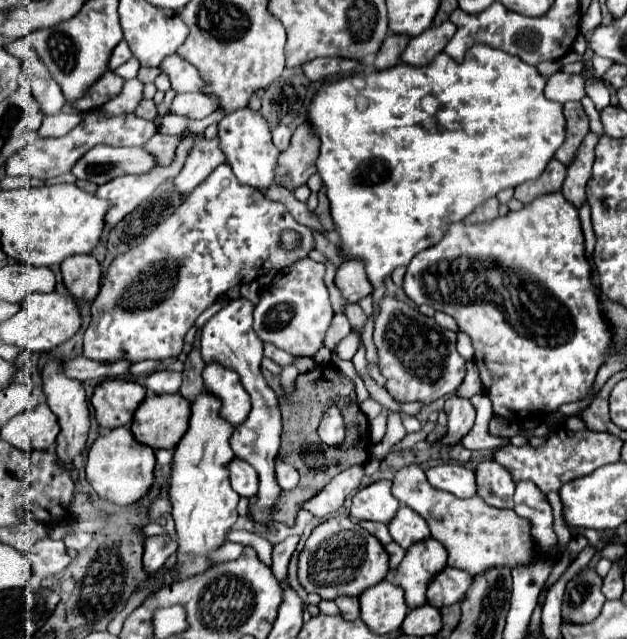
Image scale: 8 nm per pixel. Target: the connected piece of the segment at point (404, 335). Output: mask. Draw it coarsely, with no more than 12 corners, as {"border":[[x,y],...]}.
{"border":[[395,297],[373,343],[385,389],[423,407],[465,377],[457,337]]}

